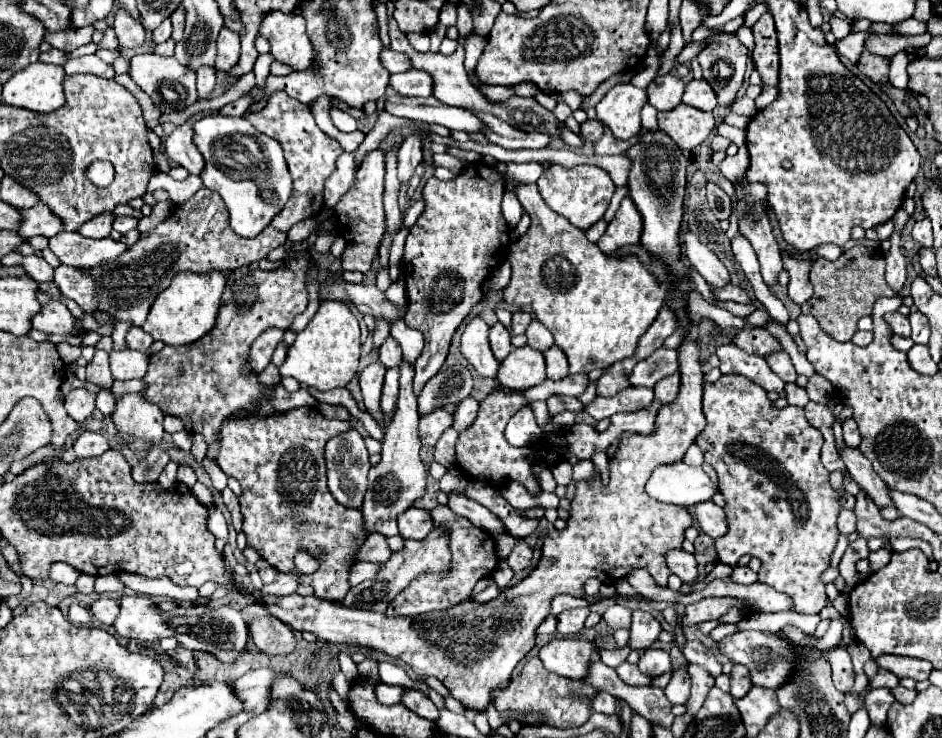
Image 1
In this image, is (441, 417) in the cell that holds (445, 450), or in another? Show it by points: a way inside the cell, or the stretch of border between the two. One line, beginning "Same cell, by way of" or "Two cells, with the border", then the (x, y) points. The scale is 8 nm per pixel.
Two cells, with the border (434, 447), (435, 444), (437, 444), (437, 442), (440, 440), (440, 437), (442, 437), (443, 432), (453, 427)

